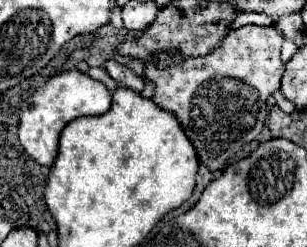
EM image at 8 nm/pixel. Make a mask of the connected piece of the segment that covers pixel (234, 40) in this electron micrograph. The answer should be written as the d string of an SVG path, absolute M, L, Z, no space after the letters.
M245 25L237 31L227 33L227 37L217 45L209 55L205 57L193 57L189 61L181 61L177 65L157 69L151 63L145 63L143 79L151 81L155 85L153 91L153 103L159 109L165 109L177 117L181 127L185 129L185 135L191 139L199 165L205 165L209 171L219 171L225 167L225 163L241 151L241 147L249 141L255 141L261 133L267 117L267 97L273 95L281 87L281 75L285 71L283 61L279 59L283 37L277 27L257 27L257 25Z

